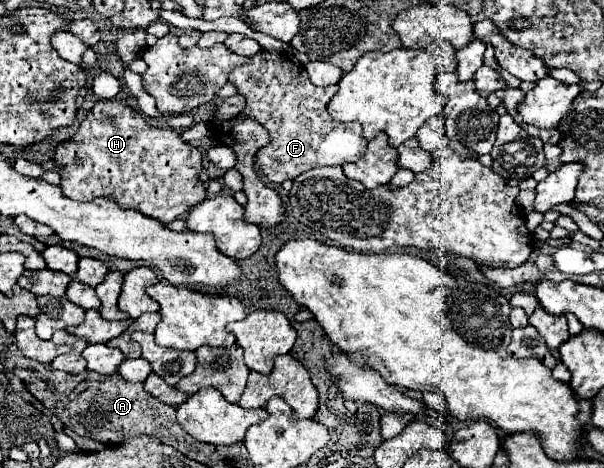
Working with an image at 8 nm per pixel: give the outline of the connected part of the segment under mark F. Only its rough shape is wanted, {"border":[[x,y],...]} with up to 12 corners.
{"border":[[280,51],[228,81],[240,119],[270,135],[256,165],[270,183],[354,163],[362,129],[330,119],[316,87]]}

